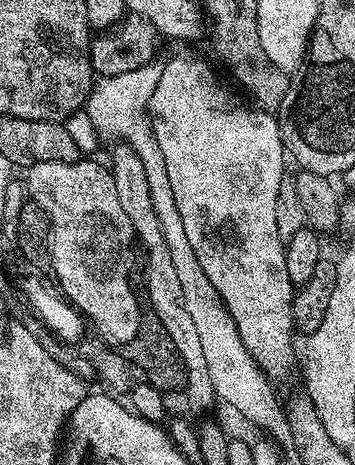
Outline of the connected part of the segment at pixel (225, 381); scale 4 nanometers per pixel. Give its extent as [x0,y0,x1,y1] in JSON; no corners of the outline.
[86,61,292,449]

